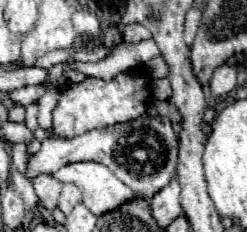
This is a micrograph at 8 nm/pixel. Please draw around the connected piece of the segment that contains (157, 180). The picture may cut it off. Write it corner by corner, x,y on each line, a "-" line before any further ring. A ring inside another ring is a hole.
148,114
126,122
126,124
114,124
108,128
90,130
82,136
76,136
72,140
60,140
60,138
46,138
42,142
42,148
30,156
26,178
36,178
40,174
52,176
66,164
74,162
100,162
108,166
118,180
128,184
136,194
152,198
156,192
160,192
176,174
176,156
178,156
178,138
172,130
170,120
166,118
150,118

